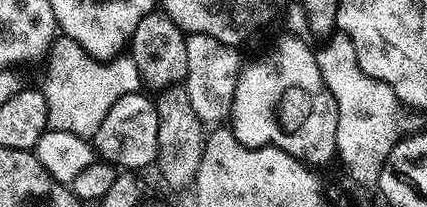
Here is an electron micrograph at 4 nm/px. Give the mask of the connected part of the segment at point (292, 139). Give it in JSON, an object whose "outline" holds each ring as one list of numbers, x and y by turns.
{"outline":[[285,37,270,53,263,54,254,65,246,64,242,68,233,100,231,128,233,134,245,145,253,148,273,145,287,155,309,163,313,157,313,149,336,150,336,117,336,99,332,91,324,85,314,46,309,46,303,38]]}

